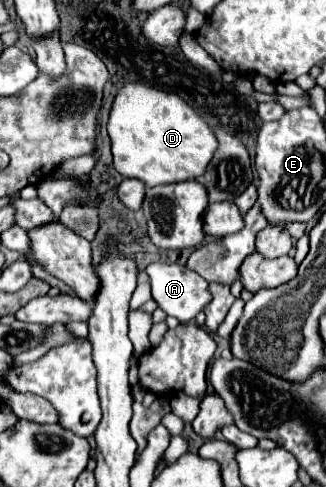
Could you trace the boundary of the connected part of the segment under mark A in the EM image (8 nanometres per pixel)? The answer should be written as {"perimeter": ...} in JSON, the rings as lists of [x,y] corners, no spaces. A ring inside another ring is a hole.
{"perimeter":[[[153,262],[145,268],[149,276],[149,286],[151,286],[151,296],[157,302],[157,306],[167,314],[177,318],[179,322],[191,322],[195,316],[203,310],[203,306],[211,300],[209,294],[209,284],[199,278],[199,274],[187,270],[185,266],[179,264],[165,264],[165,262]]]}

